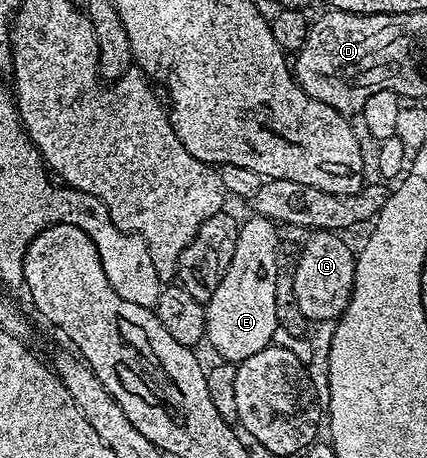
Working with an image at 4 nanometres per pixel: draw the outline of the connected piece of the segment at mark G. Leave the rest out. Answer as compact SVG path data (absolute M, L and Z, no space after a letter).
M313 230L299 248L296 272L292 278L294 281L294 297L298 301L298 309L302 309L304 316L313 324L328 322L328 324L331 324L339 319L352 296L355 272L356 255L346 249L345 242L342 241L337 232L335 230Z

